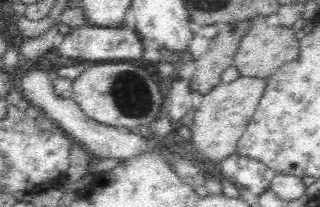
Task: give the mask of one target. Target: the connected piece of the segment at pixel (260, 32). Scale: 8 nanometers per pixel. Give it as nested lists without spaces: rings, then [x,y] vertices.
[[[257,20],[246,32],[233,59],[233,64],[242,77],[267,78],[299,55],[299,40],[296,39],[292,28],[270,26],[264,20]]]

